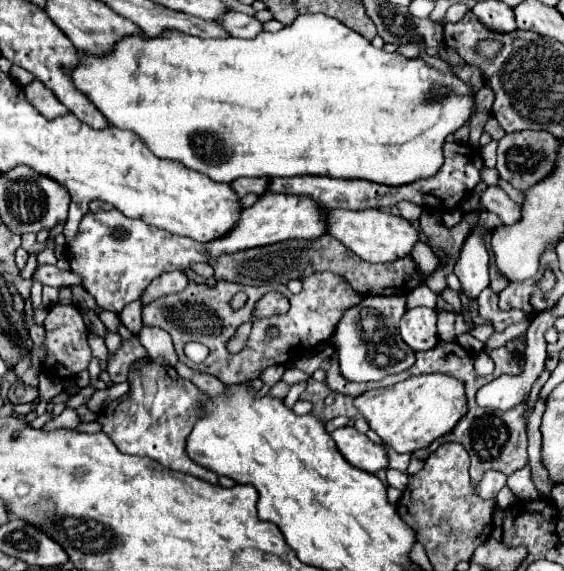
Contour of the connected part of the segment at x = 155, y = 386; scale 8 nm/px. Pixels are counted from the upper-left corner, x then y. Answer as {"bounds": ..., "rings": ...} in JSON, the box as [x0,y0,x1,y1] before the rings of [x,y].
{"bounds":[97,362,217,484],"rings":[[[149,362],[141,368],[131,366],[129,382],[131,390],[119,400],[107,402],[103,412],[97,416],[97,422],[103,426],[103,432],[109,434],[115,446],[123,454],[147,456],[171,470],[187,472],[191,476],[217,484],[217,474],[191,460],[185,452],[187,436],[191,434],[195,422],[205,416],[205,402],[209,396],[189,380],[183,380],[175,372],[175,368],[169,368],[167,378],[167,366],[159,366],[155,362]]]}

